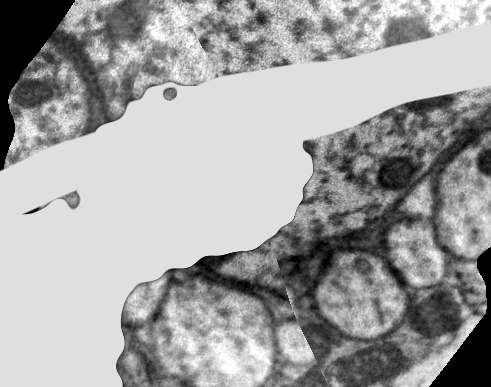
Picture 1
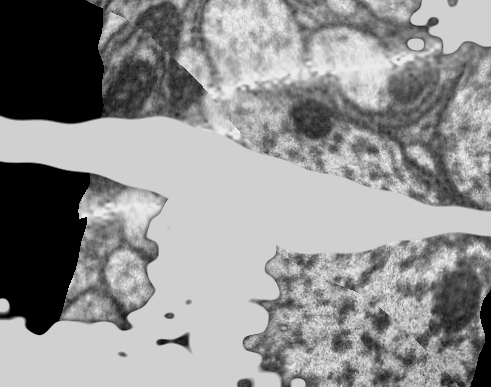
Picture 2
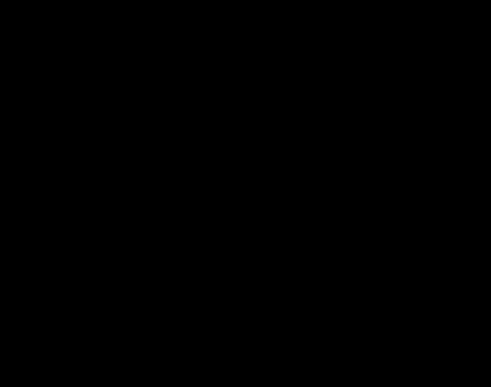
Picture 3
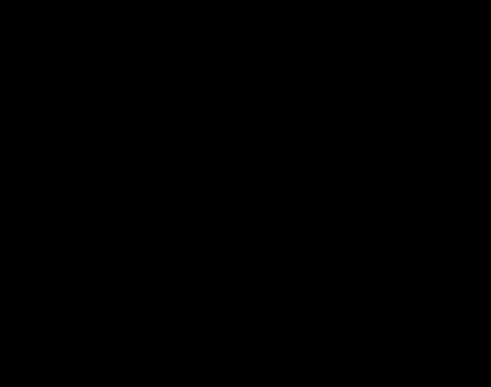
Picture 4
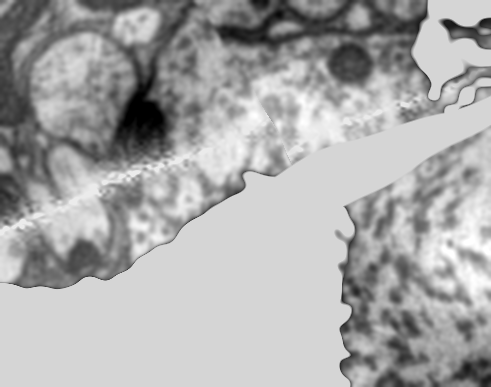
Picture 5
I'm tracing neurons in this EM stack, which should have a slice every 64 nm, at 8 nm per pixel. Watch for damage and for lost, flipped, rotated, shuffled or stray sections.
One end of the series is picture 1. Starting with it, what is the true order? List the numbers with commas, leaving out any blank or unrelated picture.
1, 2, 5

